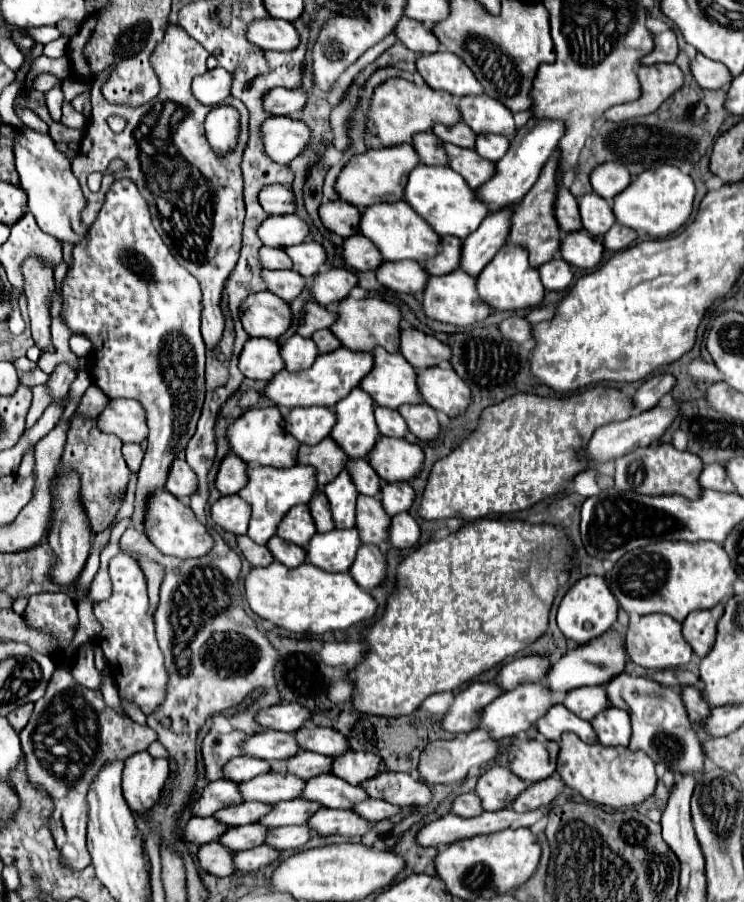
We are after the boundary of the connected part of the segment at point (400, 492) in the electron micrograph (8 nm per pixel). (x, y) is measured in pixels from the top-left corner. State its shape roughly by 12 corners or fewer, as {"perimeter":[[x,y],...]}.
{"perimeter":[[383,483],[381,503],[393,517],[415,499],[409,483]]}

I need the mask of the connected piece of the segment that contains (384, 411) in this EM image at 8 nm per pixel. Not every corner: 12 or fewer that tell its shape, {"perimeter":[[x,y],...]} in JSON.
{"perimeter":[[377,405],[381,435],[405,437],[407,423],[395,409]]}

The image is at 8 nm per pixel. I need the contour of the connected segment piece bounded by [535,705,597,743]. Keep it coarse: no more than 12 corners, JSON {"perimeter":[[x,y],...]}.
{"perimeter":[[553,705],[535,727],[545,739],[559,741],[573,731],[585,743],[597,743],[591,723]]}

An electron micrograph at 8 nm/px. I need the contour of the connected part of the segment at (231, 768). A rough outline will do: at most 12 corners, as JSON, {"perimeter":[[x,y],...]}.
{"perimeter":[[233,757],[223,765],[223,777],[235,783],[269,771],[269,761]]}

